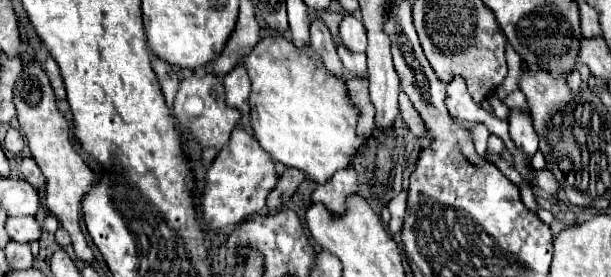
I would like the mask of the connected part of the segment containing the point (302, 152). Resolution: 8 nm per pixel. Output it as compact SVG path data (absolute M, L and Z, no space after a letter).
M270 36L260 40L244 58L244 68L248 70L252 90L250 90L250 124L258 144L276 160L288 168L302 170L308 178L322 184L336 170L346 168L354 156L362 154L366 142L356 136L356 108L352 106L346 86L338 82L332 74L324 70L320 56L312 48L298 50L288 38L284 36Z

